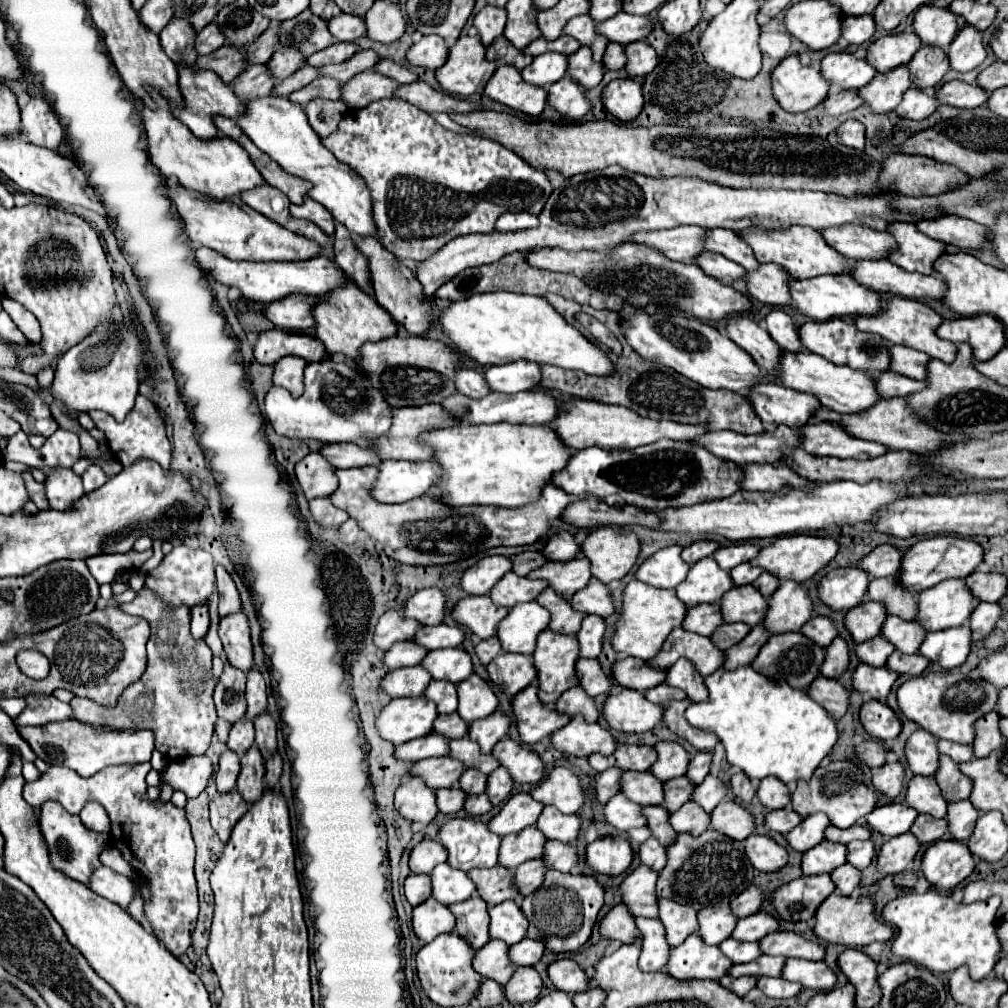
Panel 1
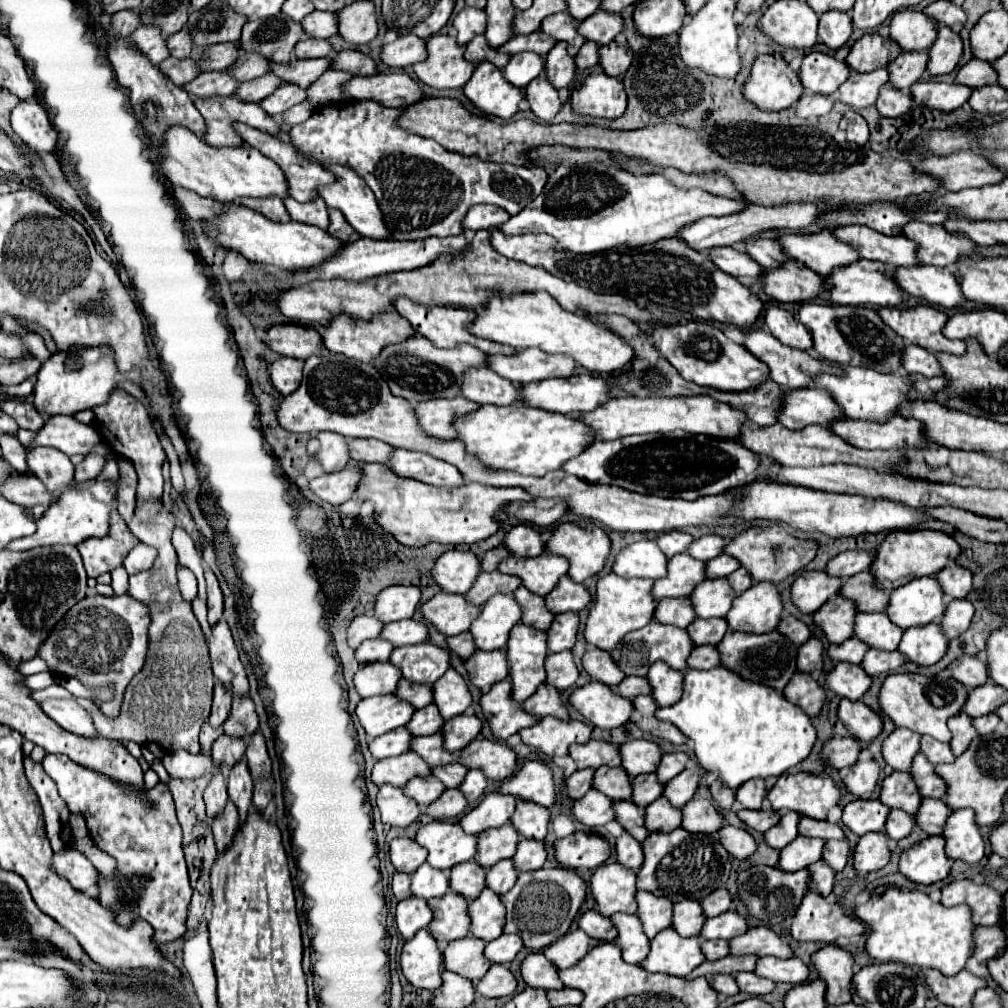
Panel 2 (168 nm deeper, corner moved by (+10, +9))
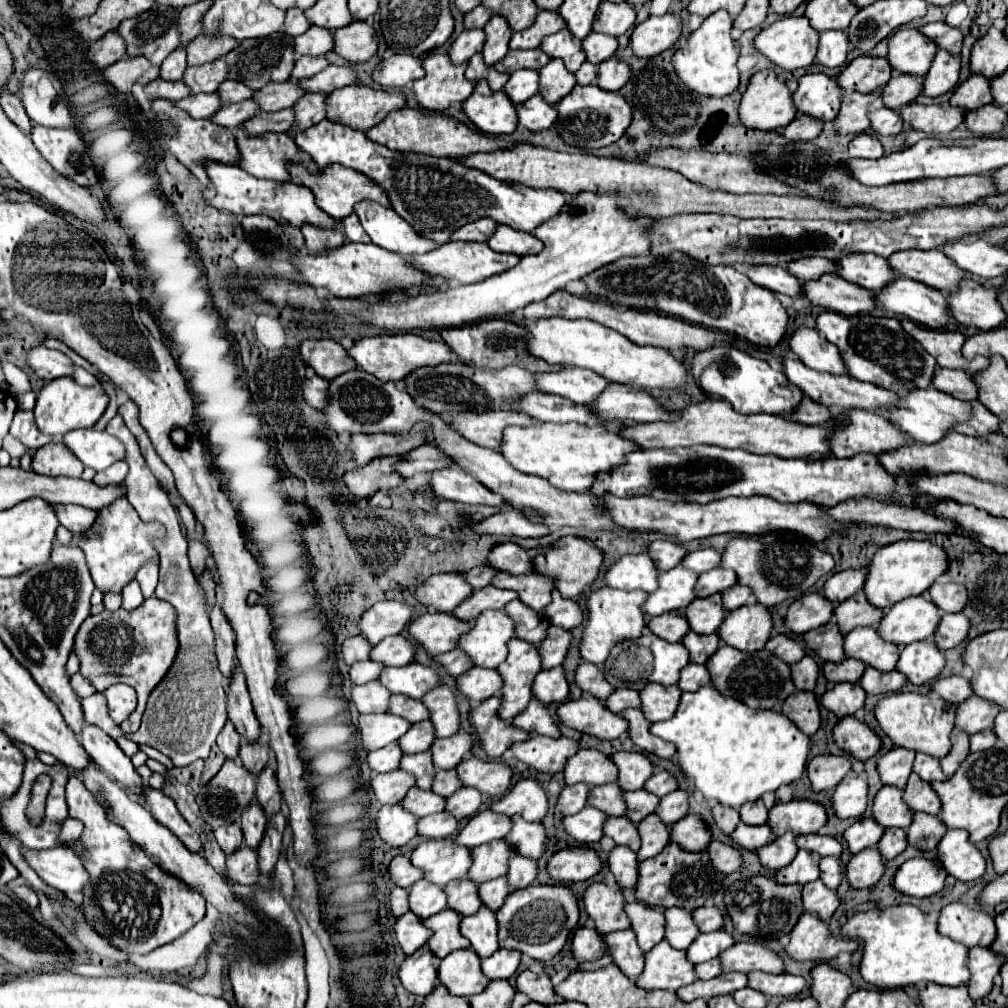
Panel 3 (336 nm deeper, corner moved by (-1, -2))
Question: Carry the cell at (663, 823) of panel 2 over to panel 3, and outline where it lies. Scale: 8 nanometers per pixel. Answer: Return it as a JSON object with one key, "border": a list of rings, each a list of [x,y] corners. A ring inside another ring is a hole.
{"border":[[[654,813],[648,815],[648,817],[644,817],[644,821],[638,823],[638,833],[640,833],[640,839],[642,839],[640,851],[636,853],[638,855],[638,861],[644,861],[644,859],[654,857],[670,841],[668,827],[664,823],[660,823],[660,817],[654,815]]]}

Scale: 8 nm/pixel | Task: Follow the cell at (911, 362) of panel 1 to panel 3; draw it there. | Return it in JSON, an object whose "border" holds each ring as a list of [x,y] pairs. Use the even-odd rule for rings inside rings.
{"border":[[[938,369],[934,375],[932,385],[956,399],[962,401],[972,401],[978,399],[978,389],[976,383],[972,381],[972,375],[966,371],[950,371],[950,369]]]}

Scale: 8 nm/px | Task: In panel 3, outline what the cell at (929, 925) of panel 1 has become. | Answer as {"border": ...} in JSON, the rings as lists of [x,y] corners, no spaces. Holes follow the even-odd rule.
{"border":[[[894,905],[856,913],[842,929],[842,937],[862,941],[860,975],[876,989],[902,989],[918,983],[938,983],[948,987],[966,985],[970,973],[966,969],[968,949],[936,931],[936,923],[926,921],[926,915],[914,905]]]}

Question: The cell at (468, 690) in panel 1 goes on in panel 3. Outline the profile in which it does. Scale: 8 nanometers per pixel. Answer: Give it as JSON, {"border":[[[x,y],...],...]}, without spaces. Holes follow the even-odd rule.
{"border":[[[440,685],[438,689],[430,689],[420,701],[430,711],[430,721],[434,725],[436,737],[450,737],[458,731],[460,715],[458,715],[454,693],[448,687]]]}

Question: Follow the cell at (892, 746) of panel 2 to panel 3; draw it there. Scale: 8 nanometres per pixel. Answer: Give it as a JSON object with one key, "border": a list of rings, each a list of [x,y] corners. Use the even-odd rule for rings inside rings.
{"border":[[[894,747],[886,755],[878,759],[878,775],[884,785],[892,785],[898,789],[904,789],[908,775],[912,773],[912,761],[914,761],[914,751]]]}

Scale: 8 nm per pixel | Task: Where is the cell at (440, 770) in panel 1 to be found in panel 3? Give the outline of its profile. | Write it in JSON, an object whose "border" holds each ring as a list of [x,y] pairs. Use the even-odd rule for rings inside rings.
{"border":[[[396,769],[392,773],[372,775],[370,779],[370,789],[374,791],[374,797],[382,805],[400,803],[410,787],[414,787],[414,777],[402,769]]]}

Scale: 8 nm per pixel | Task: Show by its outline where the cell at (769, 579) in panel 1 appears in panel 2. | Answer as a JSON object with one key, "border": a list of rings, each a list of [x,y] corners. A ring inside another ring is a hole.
{"border":[[[739,568],[739,570],[735,570],[733,574],[729,574],[729,584],[731,584],[731,588],[737,592],[737,594],[741,594],[741,592],[745,592],[747,588],[751,588],[753,586],[753,578],[751,578],[751,574],[749,574],[749,570],[743,570],[743,568]]]}

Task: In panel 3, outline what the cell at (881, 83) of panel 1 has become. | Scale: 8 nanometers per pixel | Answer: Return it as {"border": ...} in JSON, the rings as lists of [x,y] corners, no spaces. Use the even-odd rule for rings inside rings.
{"border":[[[848,91],[842,95],[840,113],[834,119],[834,129],[838,135],[858,135],[870,127],[868,105],[876,99],[874,93]]]}

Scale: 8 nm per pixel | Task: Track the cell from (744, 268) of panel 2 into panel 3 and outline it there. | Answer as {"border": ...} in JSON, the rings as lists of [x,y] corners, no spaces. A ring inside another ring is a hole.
{"border":[[[758,265],[752,267],[752,271],[748,271],[748,277],[762,287],[768,287],[776,293],[788,295],[788,297],[800,297],[800,281],[796,281],[796,277],[792,277],[788,273],[788,269],[776,265]]]}

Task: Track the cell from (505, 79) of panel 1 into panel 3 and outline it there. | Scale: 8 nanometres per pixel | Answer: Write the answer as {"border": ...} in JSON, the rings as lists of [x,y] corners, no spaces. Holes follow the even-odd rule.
{"border":[[[486,81],[474,85],[472,95],[462,103],[468,119],[486,135],[510,135],[516,125],[516,109],[504,91],[490,91]]]}

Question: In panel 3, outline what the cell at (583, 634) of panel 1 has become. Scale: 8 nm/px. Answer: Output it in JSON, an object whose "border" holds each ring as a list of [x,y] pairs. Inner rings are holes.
{"border":[[[550,627],[544,641],[540,643],[540,659],[542,659],[542,669],[552,669],[564,663],[568,645],[570,645],[570,631],[560,629],[560,627]]]}

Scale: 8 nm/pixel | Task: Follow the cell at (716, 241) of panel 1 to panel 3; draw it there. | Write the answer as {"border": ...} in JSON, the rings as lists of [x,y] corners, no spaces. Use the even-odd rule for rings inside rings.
{"border":[[[804,257],[790,263],[790,273],[794,273],[802,283],[822,277],[826,273],[836,273],[834,261],[824,261],[824,257]]]}

